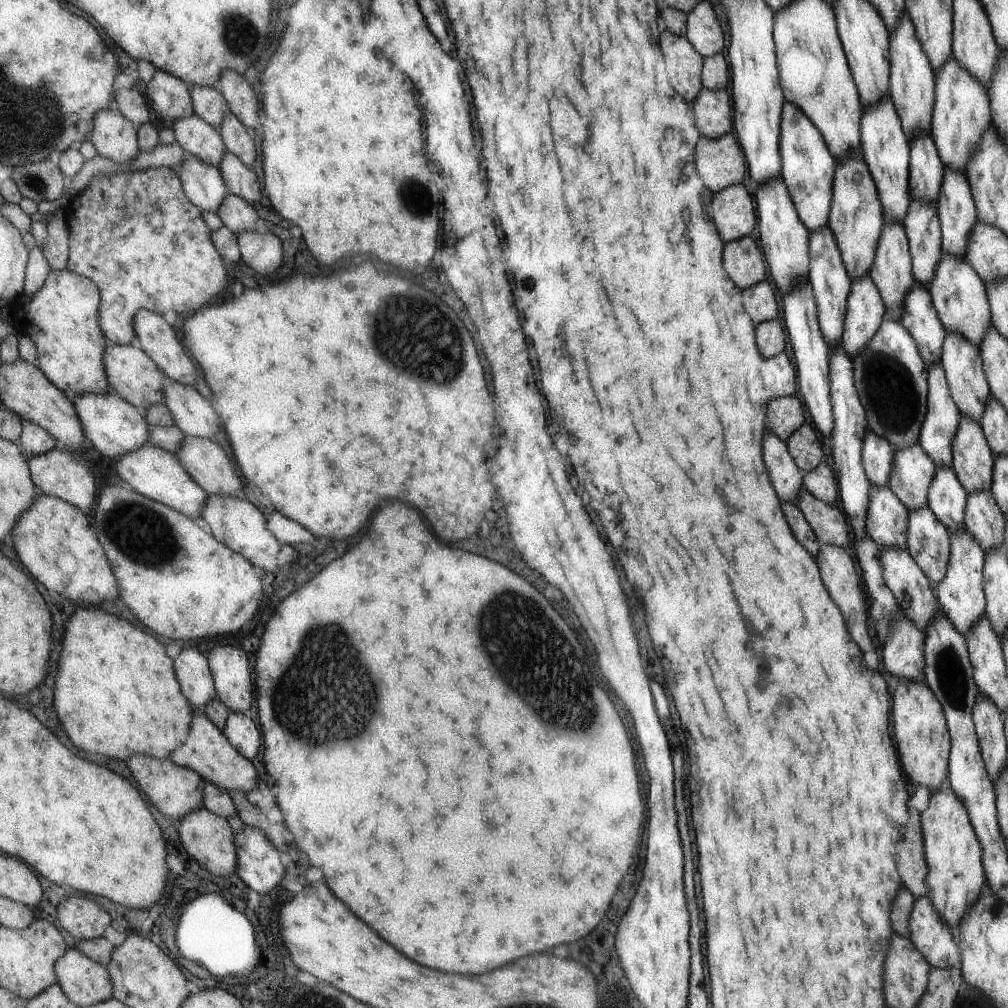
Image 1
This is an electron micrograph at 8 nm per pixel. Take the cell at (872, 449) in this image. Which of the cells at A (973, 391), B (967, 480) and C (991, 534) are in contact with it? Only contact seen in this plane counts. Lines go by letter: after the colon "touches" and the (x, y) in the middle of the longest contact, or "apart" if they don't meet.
A: apart
B: apart
C: apart

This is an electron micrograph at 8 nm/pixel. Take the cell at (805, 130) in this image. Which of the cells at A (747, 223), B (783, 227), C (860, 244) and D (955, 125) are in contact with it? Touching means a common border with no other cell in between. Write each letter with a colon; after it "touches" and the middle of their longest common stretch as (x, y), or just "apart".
A: apart
B: touches (793, 204)
C: touches (832, 194)
D: apart

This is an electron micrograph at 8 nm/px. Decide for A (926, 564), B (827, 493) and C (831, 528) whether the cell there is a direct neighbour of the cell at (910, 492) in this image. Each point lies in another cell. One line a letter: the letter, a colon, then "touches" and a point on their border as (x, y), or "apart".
A: touches (918, 508)
B: apart
C: apart

